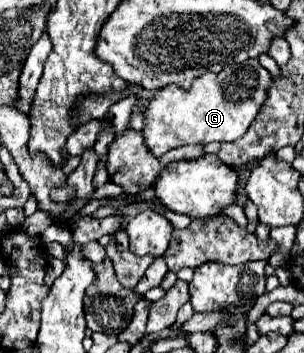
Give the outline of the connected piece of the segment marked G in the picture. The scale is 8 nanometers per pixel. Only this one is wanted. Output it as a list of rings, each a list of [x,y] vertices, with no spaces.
[[[256,60],[226,66],[220,74],[198,76],[188,90],[172,84],[162,88],[146,108],[144,138],[152,154],[162,156],[172,148],[184,144],[208,144],[208,142],[232,142],[246,134],[248,126],[256,118],[264,98],[272,86],[270,72]]]

